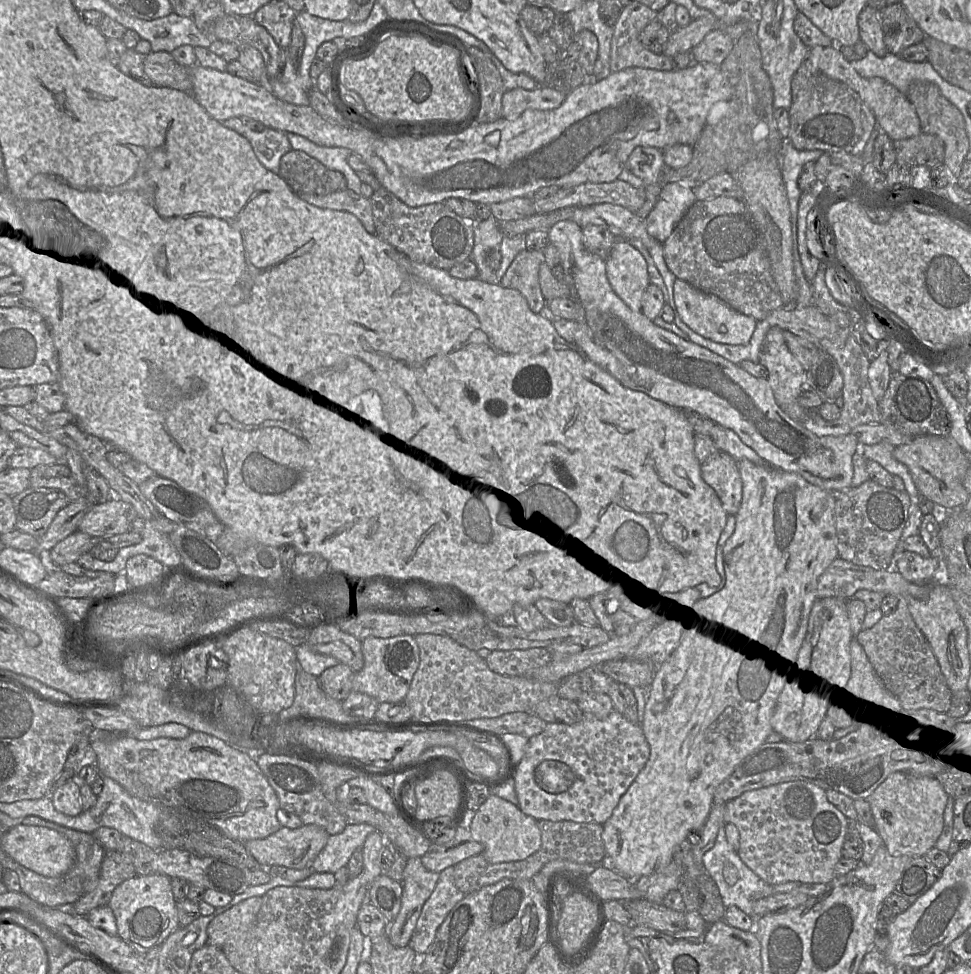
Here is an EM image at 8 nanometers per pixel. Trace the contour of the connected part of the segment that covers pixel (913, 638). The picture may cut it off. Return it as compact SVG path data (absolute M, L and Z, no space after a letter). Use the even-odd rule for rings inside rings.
M897 596L896 609L856 636L880 680L905 702L908 711L950 714L952 692L924 634L915 624L905 597Z

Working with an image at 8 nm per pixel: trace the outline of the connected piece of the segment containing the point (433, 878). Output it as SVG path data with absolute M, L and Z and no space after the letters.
M421 857L408 859L402 881L401 909L386 931L393 946L401 948L409 945L422 908L434 891L439 874L426 869Z

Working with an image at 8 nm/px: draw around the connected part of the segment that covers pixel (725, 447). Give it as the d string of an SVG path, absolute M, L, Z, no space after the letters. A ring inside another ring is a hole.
M715 424L710 433L718 450L731 455L736 460L746 459L760 466L770 466L751 447L747 446L733 430Z

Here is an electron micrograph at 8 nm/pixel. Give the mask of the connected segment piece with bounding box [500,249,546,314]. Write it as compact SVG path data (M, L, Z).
M525 249L515 257L500 282L504 288L517 290L535 314L546 313L546 299L539 283L539 269L544 261L542 250Z

